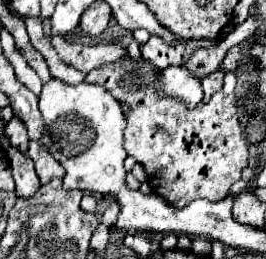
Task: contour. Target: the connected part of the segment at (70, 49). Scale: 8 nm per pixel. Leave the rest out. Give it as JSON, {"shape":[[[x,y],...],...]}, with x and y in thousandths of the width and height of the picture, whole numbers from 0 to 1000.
{"shape":[[[199,147],[199,178],[214,185],[214,208],[237,224],[237,239],[282,255],[305,278],[342,278],[365,255],[440,239],[477,208],[470,185],[432,170],[320,178],[320,170],[267,170],[244,147]]]}

